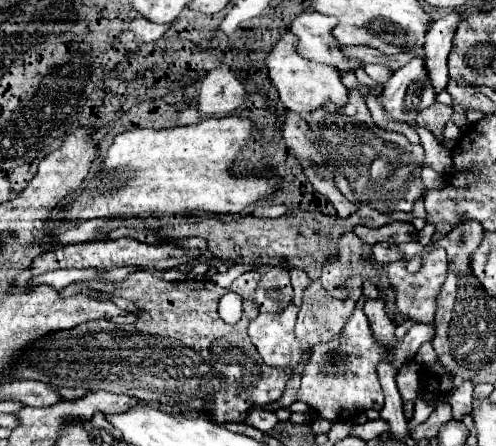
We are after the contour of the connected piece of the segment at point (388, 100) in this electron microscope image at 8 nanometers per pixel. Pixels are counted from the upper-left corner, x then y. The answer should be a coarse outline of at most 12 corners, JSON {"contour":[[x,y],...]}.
{"contour":[[420,56],[384,84],[382,108],[412,124],[434,102]]}

